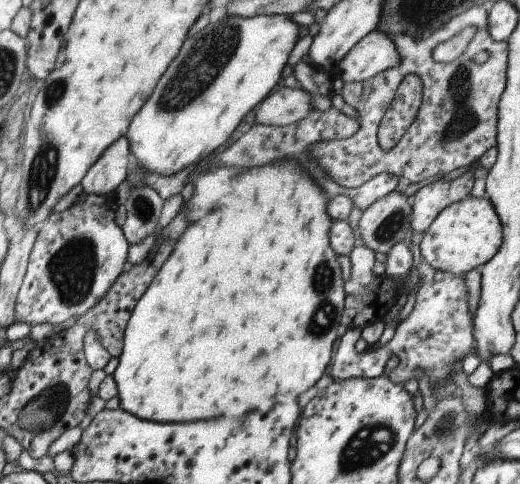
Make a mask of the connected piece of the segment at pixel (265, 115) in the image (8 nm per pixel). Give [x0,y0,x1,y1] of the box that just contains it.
[256,86,315,126]

